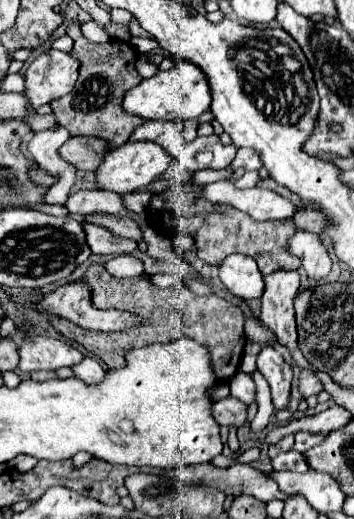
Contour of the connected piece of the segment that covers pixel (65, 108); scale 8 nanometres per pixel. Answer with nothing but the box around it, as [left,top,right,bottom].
[53,22,145,146]

